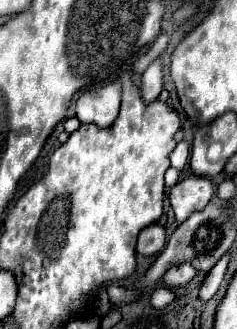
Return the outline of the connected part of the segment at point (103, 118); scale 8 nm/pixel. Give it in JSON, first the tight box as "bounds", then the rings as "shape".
{"bounds":[76,79,120,127],"shape":[[[120,79],[100,87],[98,91],[86,91],[76,101],[76,117],[80,123],[94,123],[100,127],[112,125],[120,109]]]}

